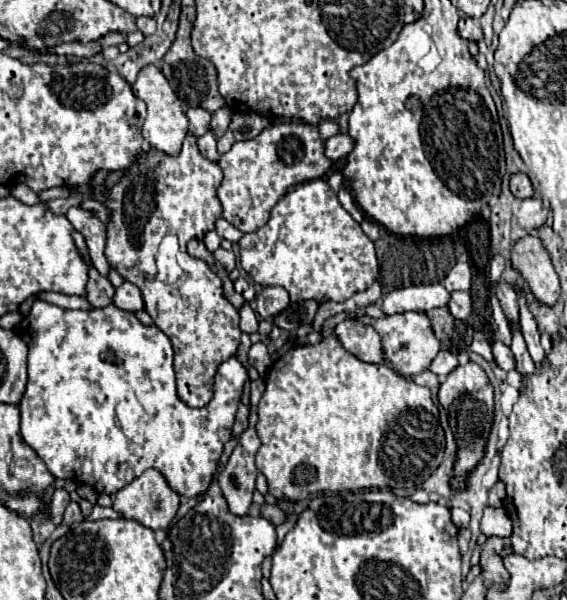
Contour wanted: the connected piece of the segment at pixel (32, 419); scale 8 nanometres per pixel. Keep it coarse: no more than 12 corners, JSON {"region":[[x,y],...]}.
{"region":[[115,305],[29,313],[21,435],[115,495],[205,495],[247,379],[177,397],[171,341]]}

